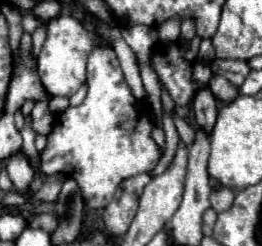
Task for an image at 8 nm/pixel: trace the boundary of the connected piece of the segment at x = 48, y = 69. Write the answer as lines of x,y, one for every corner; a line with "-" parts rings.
58,16
48,24
48,42
40,50
40,78
52,96
72,96
86,82
86,60
94,50
94,38
82,30
82,22
72,16

